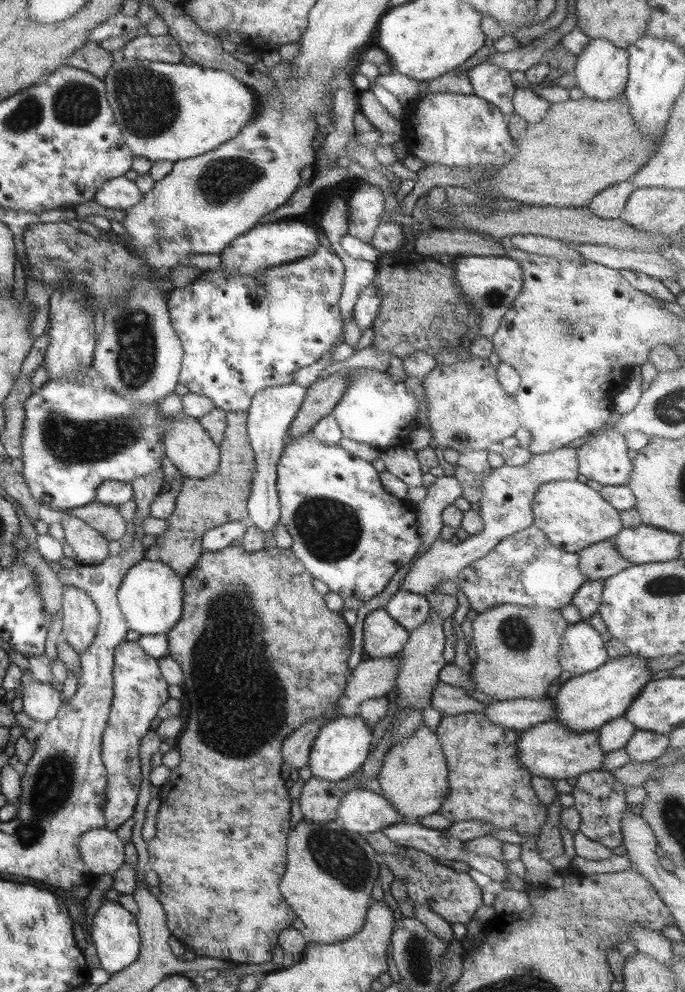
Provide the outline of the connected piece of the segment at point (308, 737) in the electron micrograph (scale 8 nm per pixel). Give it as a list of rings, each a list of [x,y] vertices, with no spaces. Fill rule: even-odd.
[[[331,720],[311,721],[288,734],[281,745],[283,764],[290,767],[290,770],[298,771],[300,768],[309,766],[311,745],[315,742],[316,735],[320,734],[321,729]]]

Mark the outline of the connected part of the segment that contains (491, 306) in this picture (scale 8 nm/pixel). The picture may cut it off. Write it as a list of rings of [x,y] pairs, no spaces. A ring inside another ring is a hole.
[[[460,256],[454,258],[455,278],[464,300],[480,313],[481,337],[488,338],[500,327],[502,316],[512,307],[523,286],[523,271],[516,260],[492,256]]]

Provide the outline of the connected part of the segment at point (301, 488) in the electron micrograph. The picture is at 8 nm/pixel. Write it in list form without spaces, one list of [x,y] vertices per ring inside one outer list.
[[[310,430],[287,443],[276,468],[280,523],[292,535],[290,549],[313,578],[328,585],[330,592],[343,598],[356,597],[368,601],[378,596],[392,576],[420,551],[422,538],[414,504],[386,492],[371,462],[352,456],[339,444],[328,446],[320,443]]]

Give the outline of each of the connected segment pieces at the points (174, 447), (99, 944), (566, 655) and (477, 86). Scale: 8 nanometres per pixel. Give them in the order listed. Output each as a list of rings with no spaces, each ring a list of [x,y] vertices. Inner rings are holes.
[[[180,415],[166,431],[163,445],[166,456],[184,477],[204,479],[220,465],[220,448],[197,418]]]
[[[102,901],[94,912],[91,929],[94,948],[100,957],[100,968],[104,968],[110,975],[124,970],[138,959],[141,942],[137,917],[122,907],[118,901]]]
[[[584,620],[569,624],[562,635],[558,662],[572,677],[592,672],[609,661],[604,639]]]
[[[485,61],[468,69],[473,93],[498,107],[504,116],[514,114],[512,95],[517,86],[512,82],[510,69]]]

